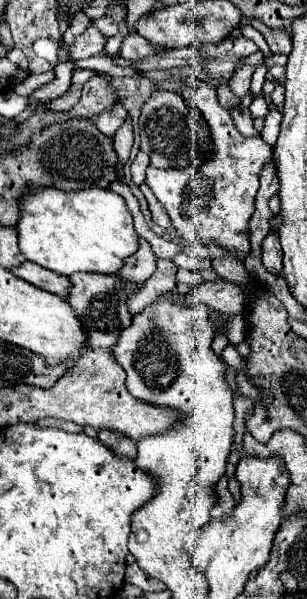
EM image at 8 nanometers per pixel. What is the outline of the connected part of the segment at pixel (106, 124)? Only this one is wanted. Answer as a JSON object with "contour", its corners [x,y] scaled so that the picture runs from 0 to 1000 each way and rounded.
{"contour":[[[378,172],[365,182],[339,185],[339,192],[319,192],[319,195],[306,199],[306,209],[319,212],[319,219],[326,219],[332,225],[371,232],[378,219],[397,212],[397,205],[410,202],[410,195],[417,195],[417,189],[404,189],[404,179]]]}

